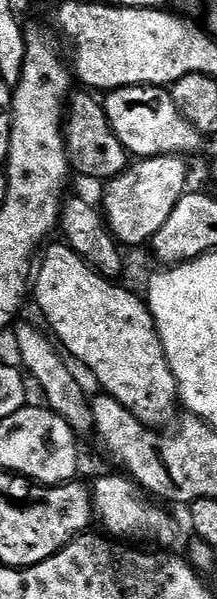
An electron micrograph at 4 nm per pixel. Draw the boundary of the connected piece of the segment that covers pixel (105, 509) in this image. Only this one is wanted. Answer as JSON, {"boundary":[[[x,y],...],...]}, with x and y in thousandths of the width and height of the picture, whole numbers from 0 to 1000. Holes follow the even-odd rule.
{"boundary":[[[548,790],[553,793],[479,793],[438,808],[419,808],[424,843],[438,865],[484,880],[475,885],[502,895],[553,903],[627,903],[650,900],[664,910],[733,910],[774,917],[811,900],[811,880],[793,875],[788,851],[760,850],[710,836],[682,815],[636,803],[636,796]],[[774,851],[774,853],[751,853]],[[742,907],[742,908],[737,908]]]}

